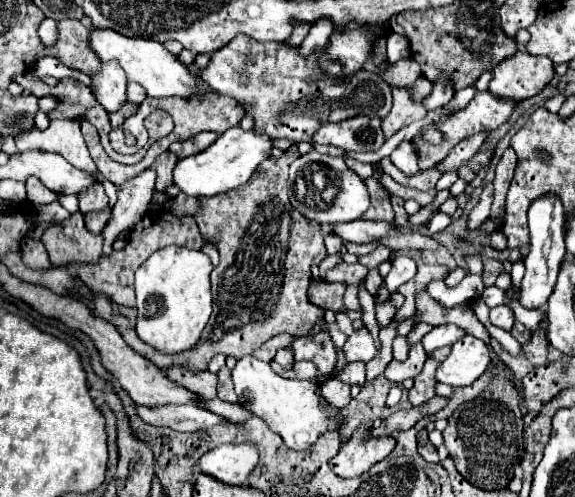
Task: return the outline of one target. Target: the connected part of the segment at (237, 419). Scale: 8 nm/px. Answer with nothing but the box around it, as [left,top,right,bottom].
[196,397,254,423]

